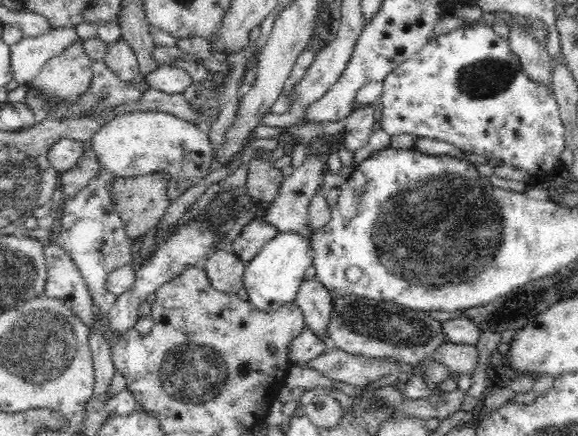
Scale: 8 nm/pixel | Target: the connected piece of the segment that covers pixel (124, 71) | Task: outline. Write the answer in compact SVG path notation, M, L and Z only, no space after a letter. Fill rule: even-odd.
M122 37L109 45L104 62L121 81L138 83L141 76L139 60L134 49Z

